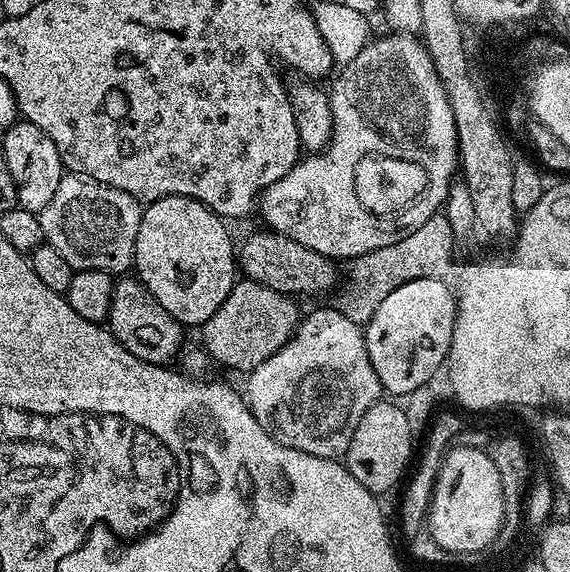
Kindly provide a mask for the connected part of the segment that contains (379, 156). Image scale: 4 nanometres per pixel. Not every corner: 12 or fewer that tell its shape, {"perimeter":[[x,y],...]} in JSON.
{"perimeter":[[413,34],[328,91],[334,132],[269,230],[349,261],[443,210],[452,105]]}

